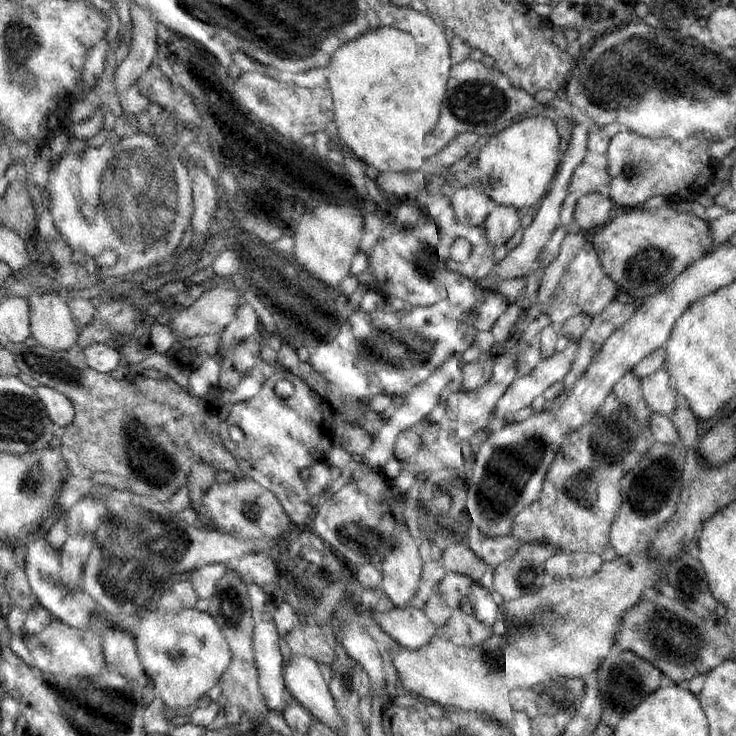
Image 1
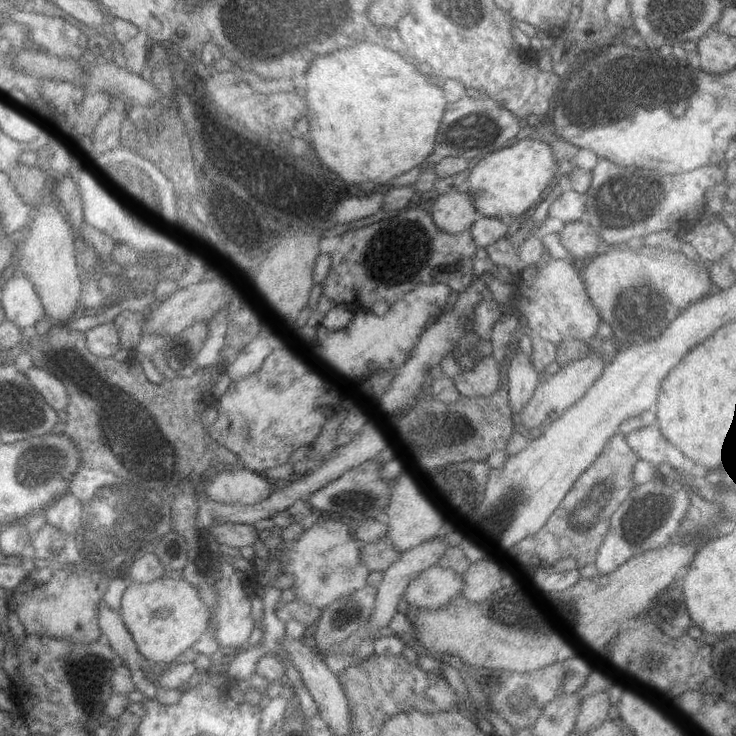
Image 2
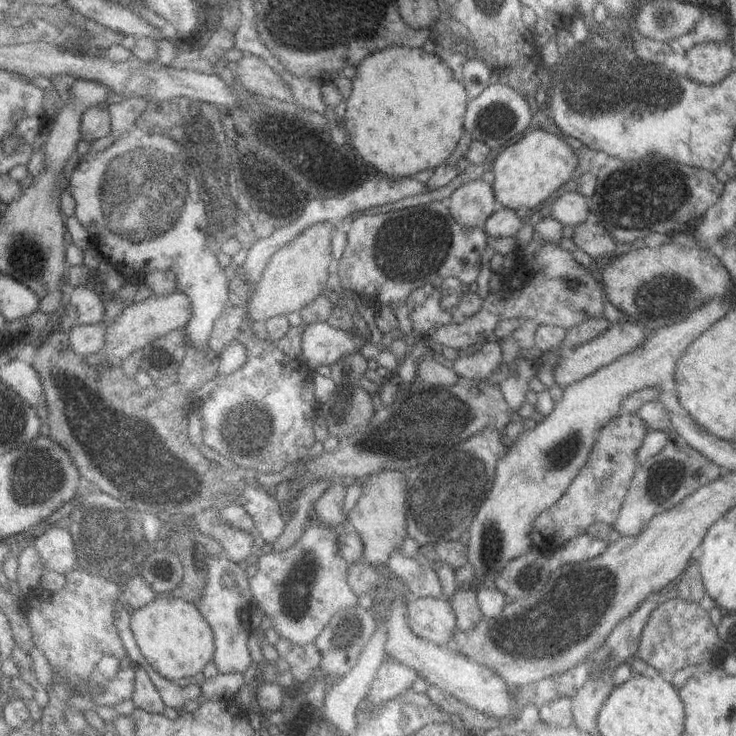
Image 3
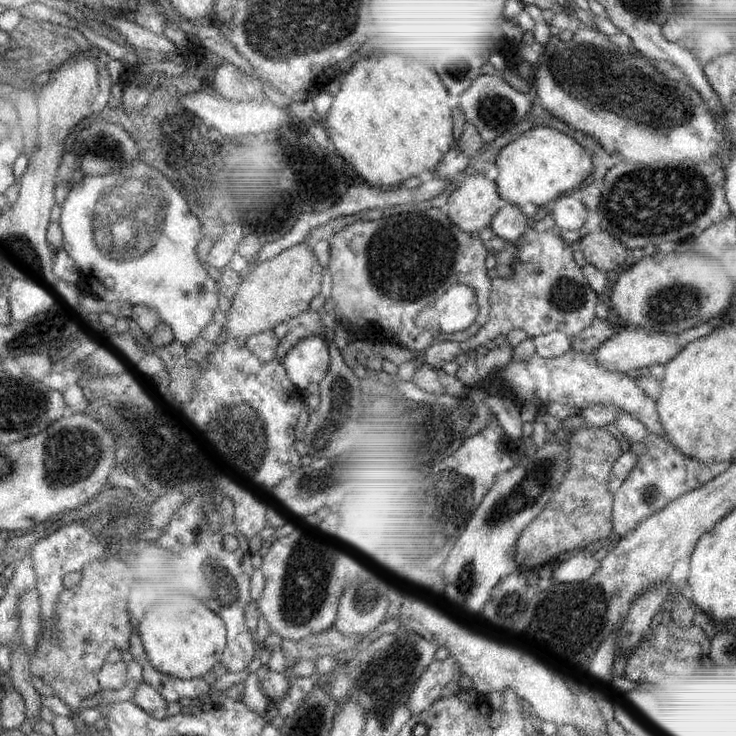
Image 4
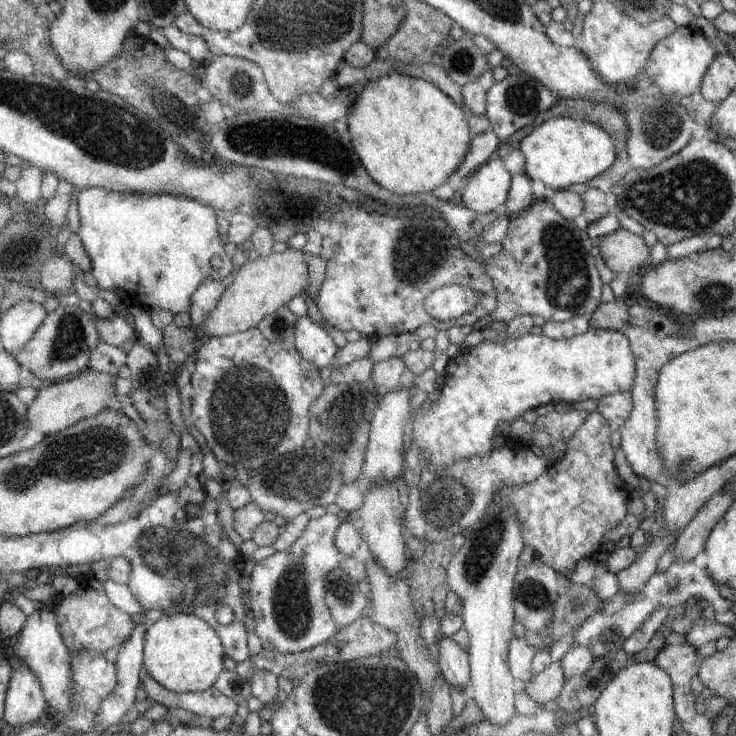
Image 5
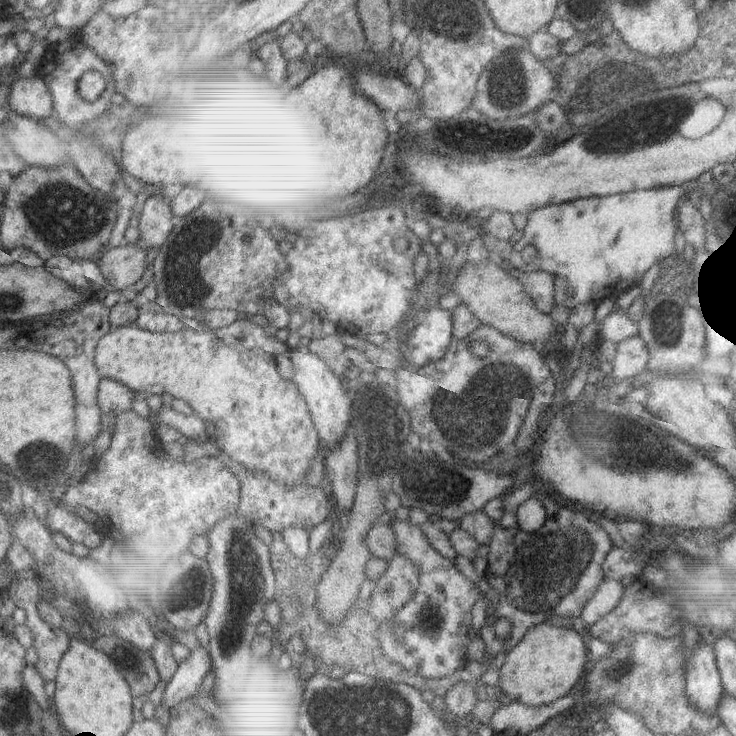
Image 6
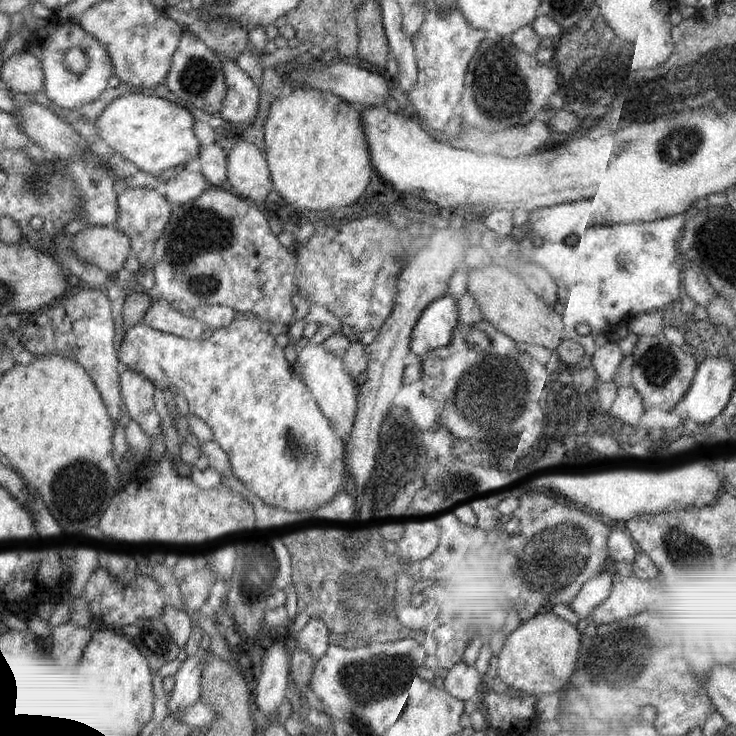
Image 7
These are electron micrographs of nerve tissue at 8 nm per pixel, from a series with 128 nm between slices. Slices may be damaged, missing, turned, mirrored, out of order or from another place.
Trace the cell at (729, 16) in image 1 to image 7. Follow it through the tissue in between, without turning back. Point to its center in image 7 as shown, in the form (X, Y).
(22, 73)

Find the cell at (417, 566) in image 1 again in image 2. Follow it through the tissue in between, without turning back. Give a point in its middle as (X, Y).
(419, 507)

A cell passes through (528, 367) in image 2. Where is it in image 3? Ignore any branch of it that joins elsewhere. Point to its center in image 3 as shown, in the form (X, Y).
(514, 388)

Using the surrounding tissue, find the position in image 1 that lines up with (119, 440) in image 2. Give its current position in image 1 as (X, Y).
(123, 450)

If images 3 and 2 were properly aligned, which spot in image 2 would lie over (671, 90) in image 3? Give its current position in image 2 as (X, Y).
(678, 88)

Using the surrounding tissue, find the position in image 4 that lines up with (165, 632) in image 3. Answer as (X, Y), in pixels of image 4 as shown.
(169, 627)

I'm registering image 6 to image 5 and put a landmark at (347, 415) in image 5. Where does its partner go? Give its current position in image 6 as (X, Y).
(374, 407)

